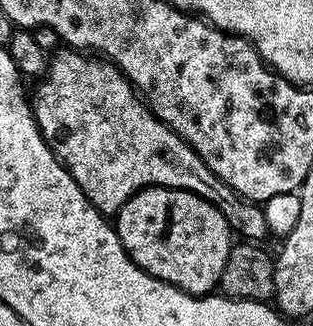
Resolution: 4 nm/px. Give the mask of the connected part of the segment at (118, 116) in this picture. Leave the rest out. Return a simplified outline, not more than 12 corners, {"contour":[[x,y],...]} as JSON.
{"contour":[[49,58],[42,138],[104,215],[142,189],[200,195],[265,242],[218,178],[113,61]]}

